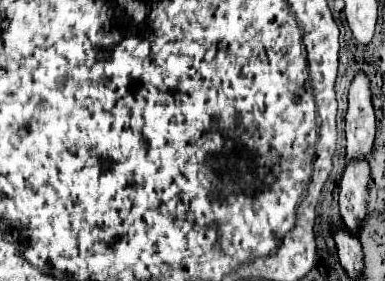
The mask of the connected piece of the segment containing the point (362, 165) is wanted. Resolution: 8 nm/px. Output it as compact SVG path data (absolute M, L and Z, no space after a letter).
M355 159L347 163L341 183L339 183L339 205L341 217L353 233L359 231L365 217L367 203L367 183L369 183L369 163L367 159Z

